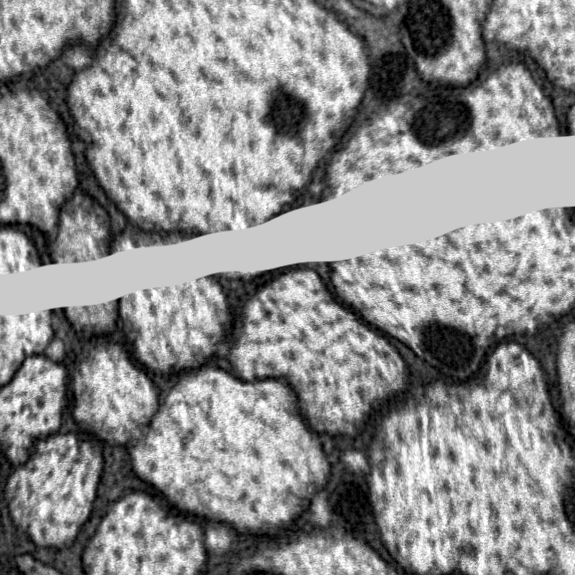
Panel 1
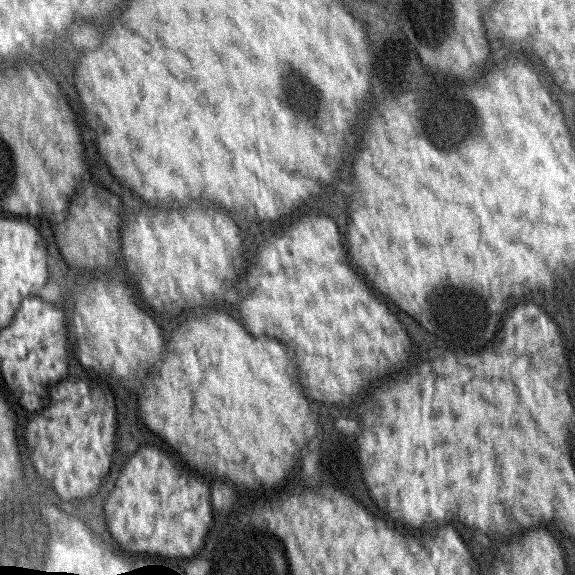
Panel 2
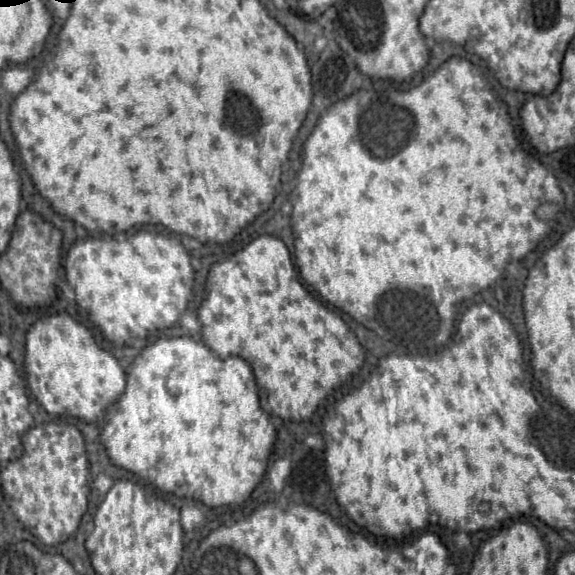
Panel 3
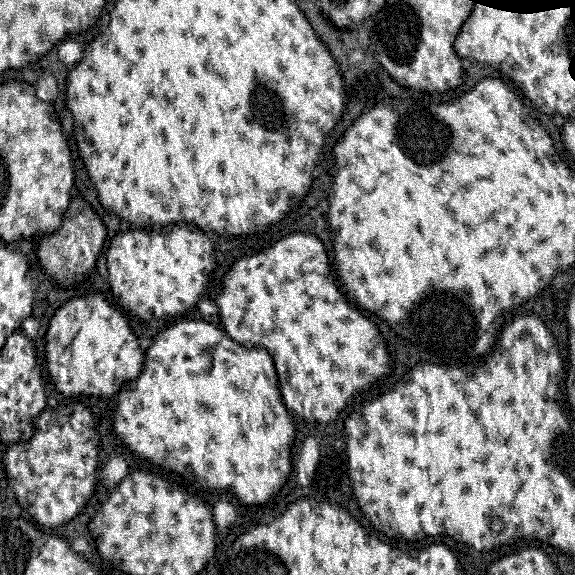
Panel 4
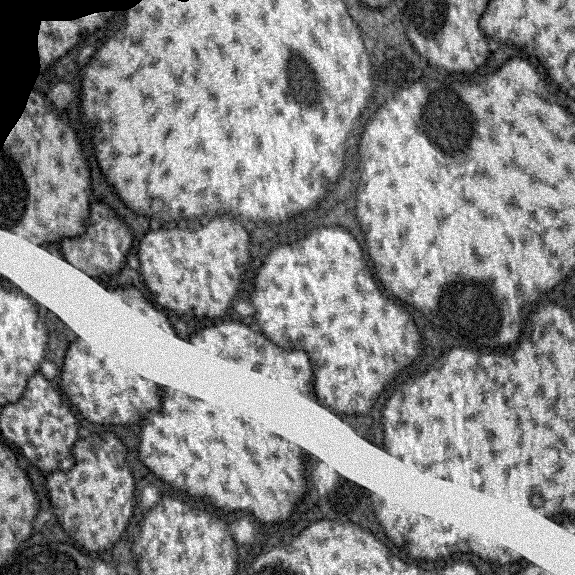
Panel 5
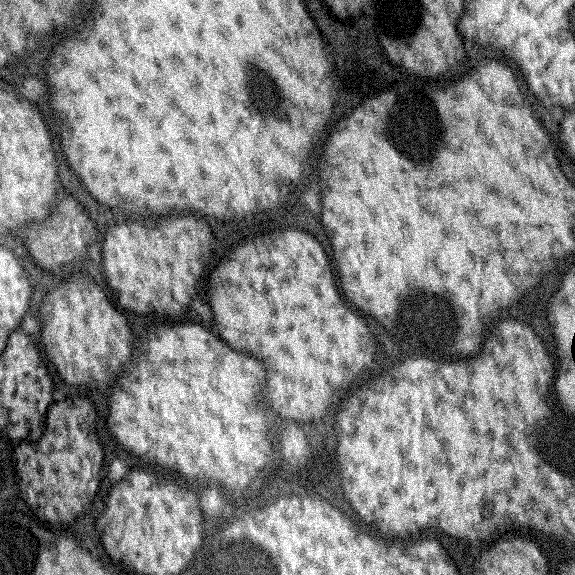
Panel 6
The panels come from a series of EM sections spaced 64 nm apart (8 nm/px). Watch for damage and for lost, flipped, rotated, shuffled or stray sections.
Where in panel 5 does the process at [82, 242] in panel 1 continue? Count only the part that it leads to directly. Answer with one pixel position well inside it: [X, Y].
[101, 252]

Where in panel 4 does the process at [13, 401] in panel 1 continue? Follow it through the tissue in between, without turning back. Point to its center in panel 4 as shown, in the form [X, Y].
[9, 391]

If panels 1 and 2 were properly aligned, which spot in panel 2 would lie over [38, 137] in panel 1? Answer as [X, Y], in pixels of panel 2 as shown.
[48, 127]

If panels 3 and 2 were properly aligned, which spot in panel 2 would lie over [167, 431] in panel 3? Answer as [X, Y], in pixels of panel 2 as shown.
[197, 401]

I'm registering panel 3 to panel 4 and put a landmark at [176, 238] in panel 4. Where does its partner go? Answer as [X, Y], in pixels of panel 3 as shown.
[139, 237]

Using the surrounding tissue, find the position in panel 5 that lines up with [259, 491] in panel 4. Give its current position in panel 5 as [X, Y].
[279, 517]

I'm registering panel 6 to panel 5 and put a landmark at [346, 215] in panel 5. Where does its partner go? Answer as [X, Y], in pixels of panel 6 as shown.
[313, 221]

